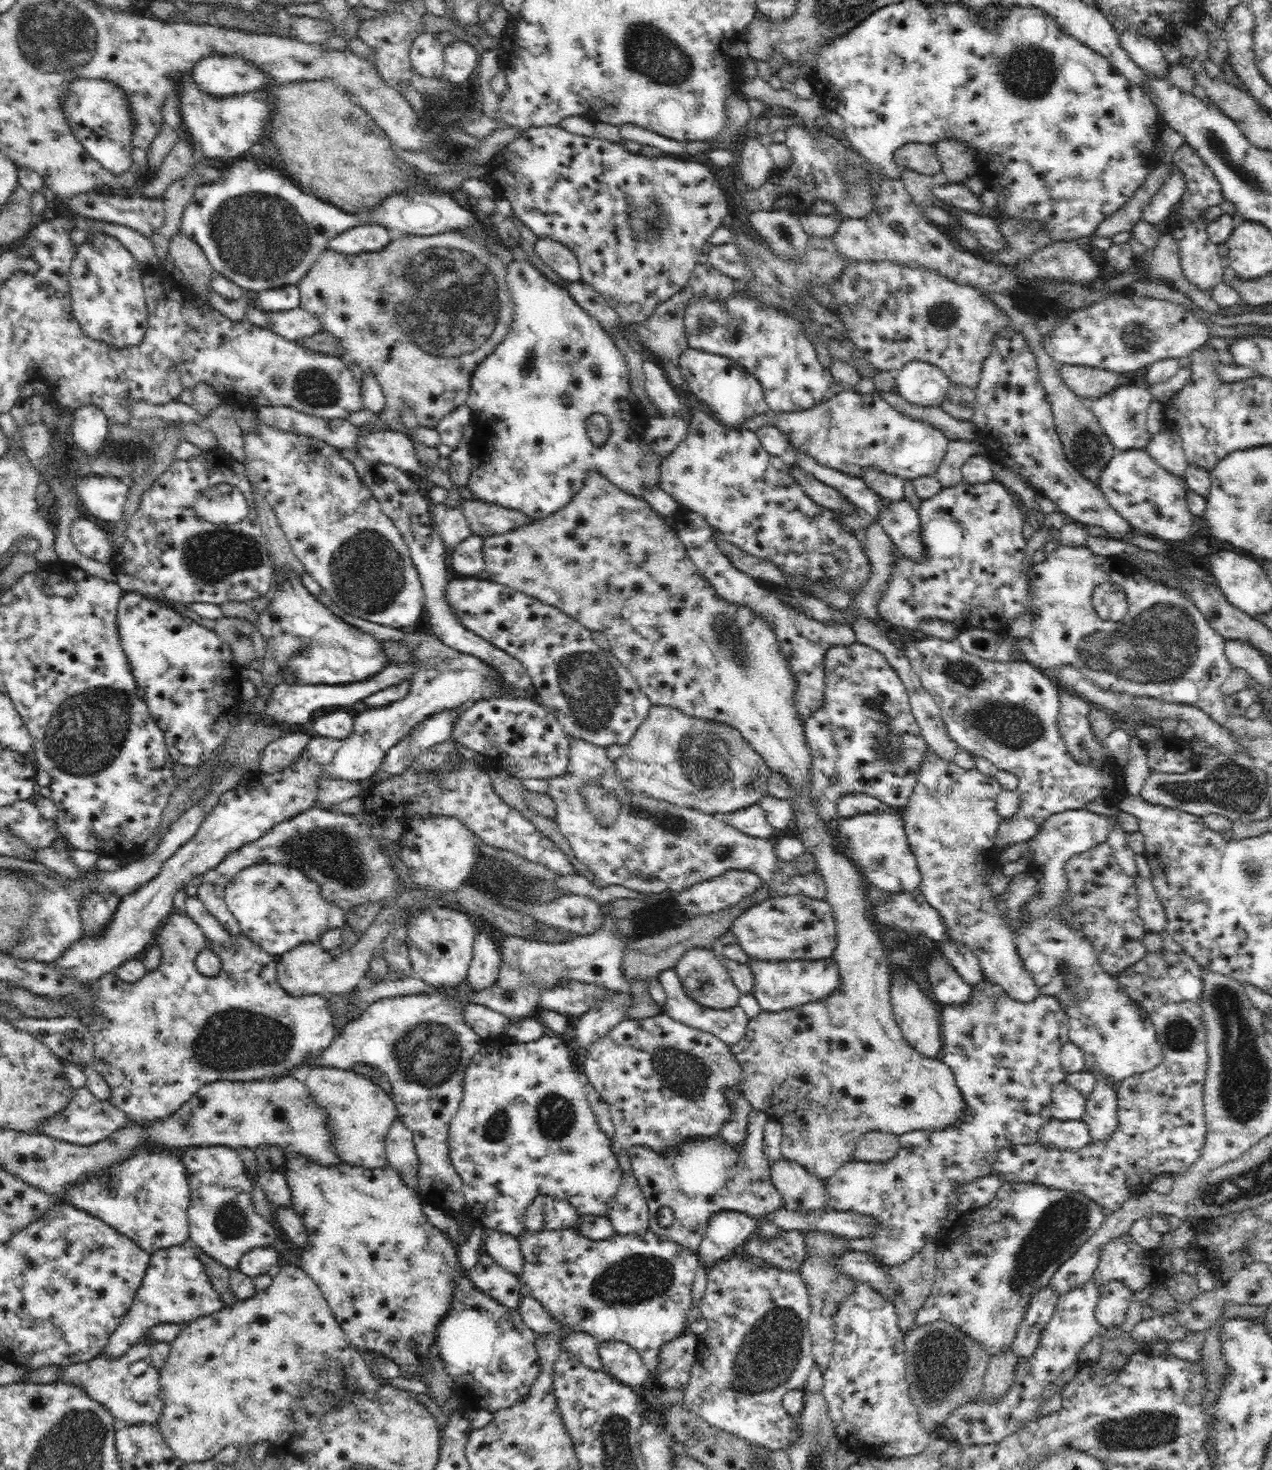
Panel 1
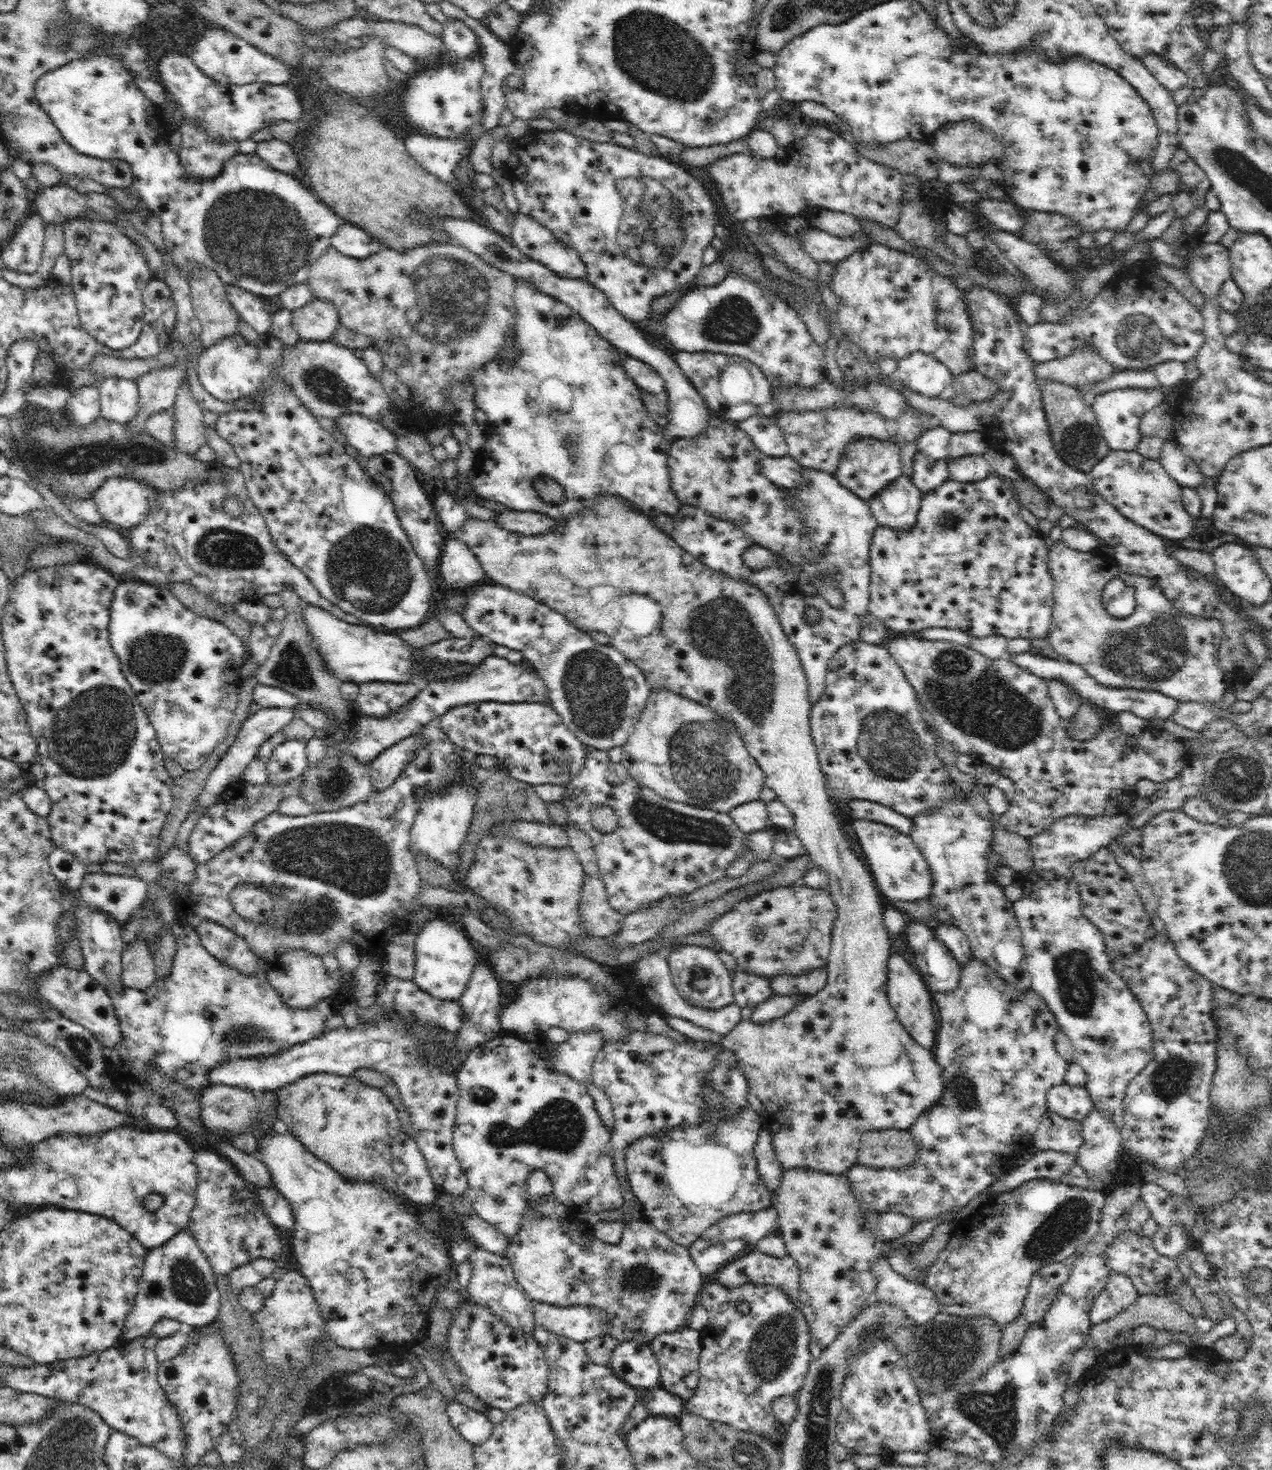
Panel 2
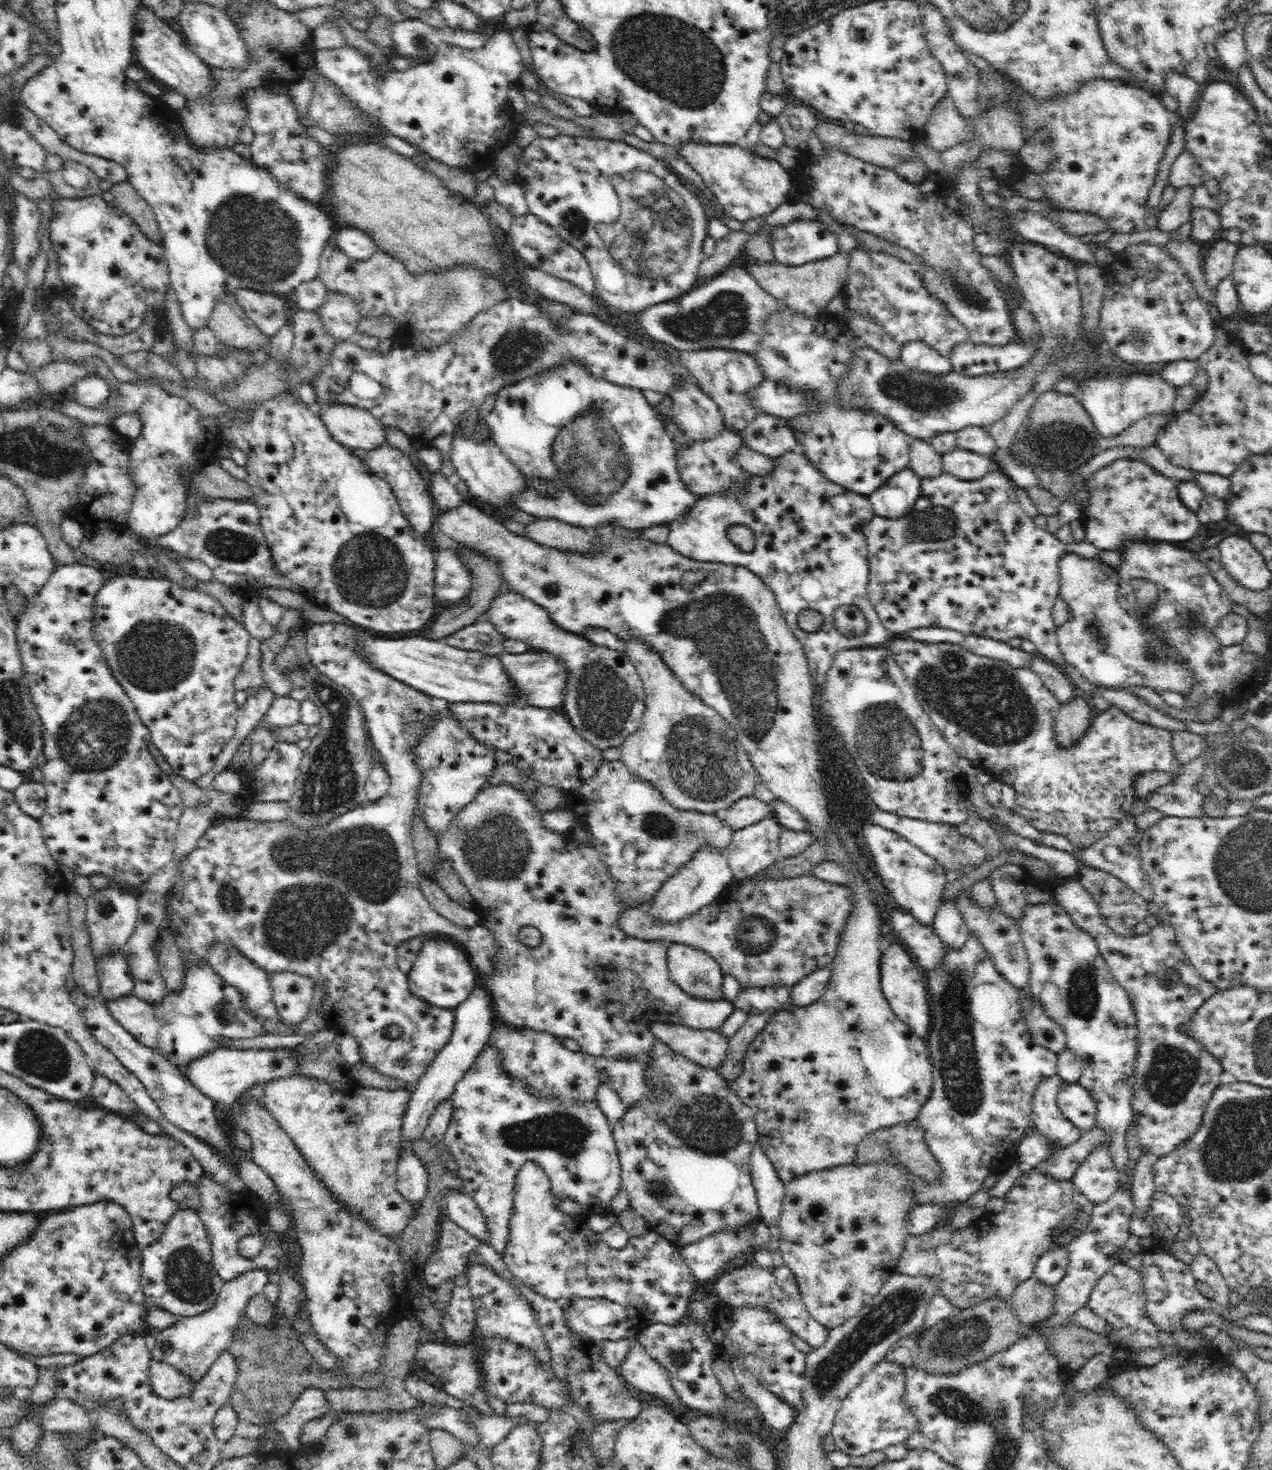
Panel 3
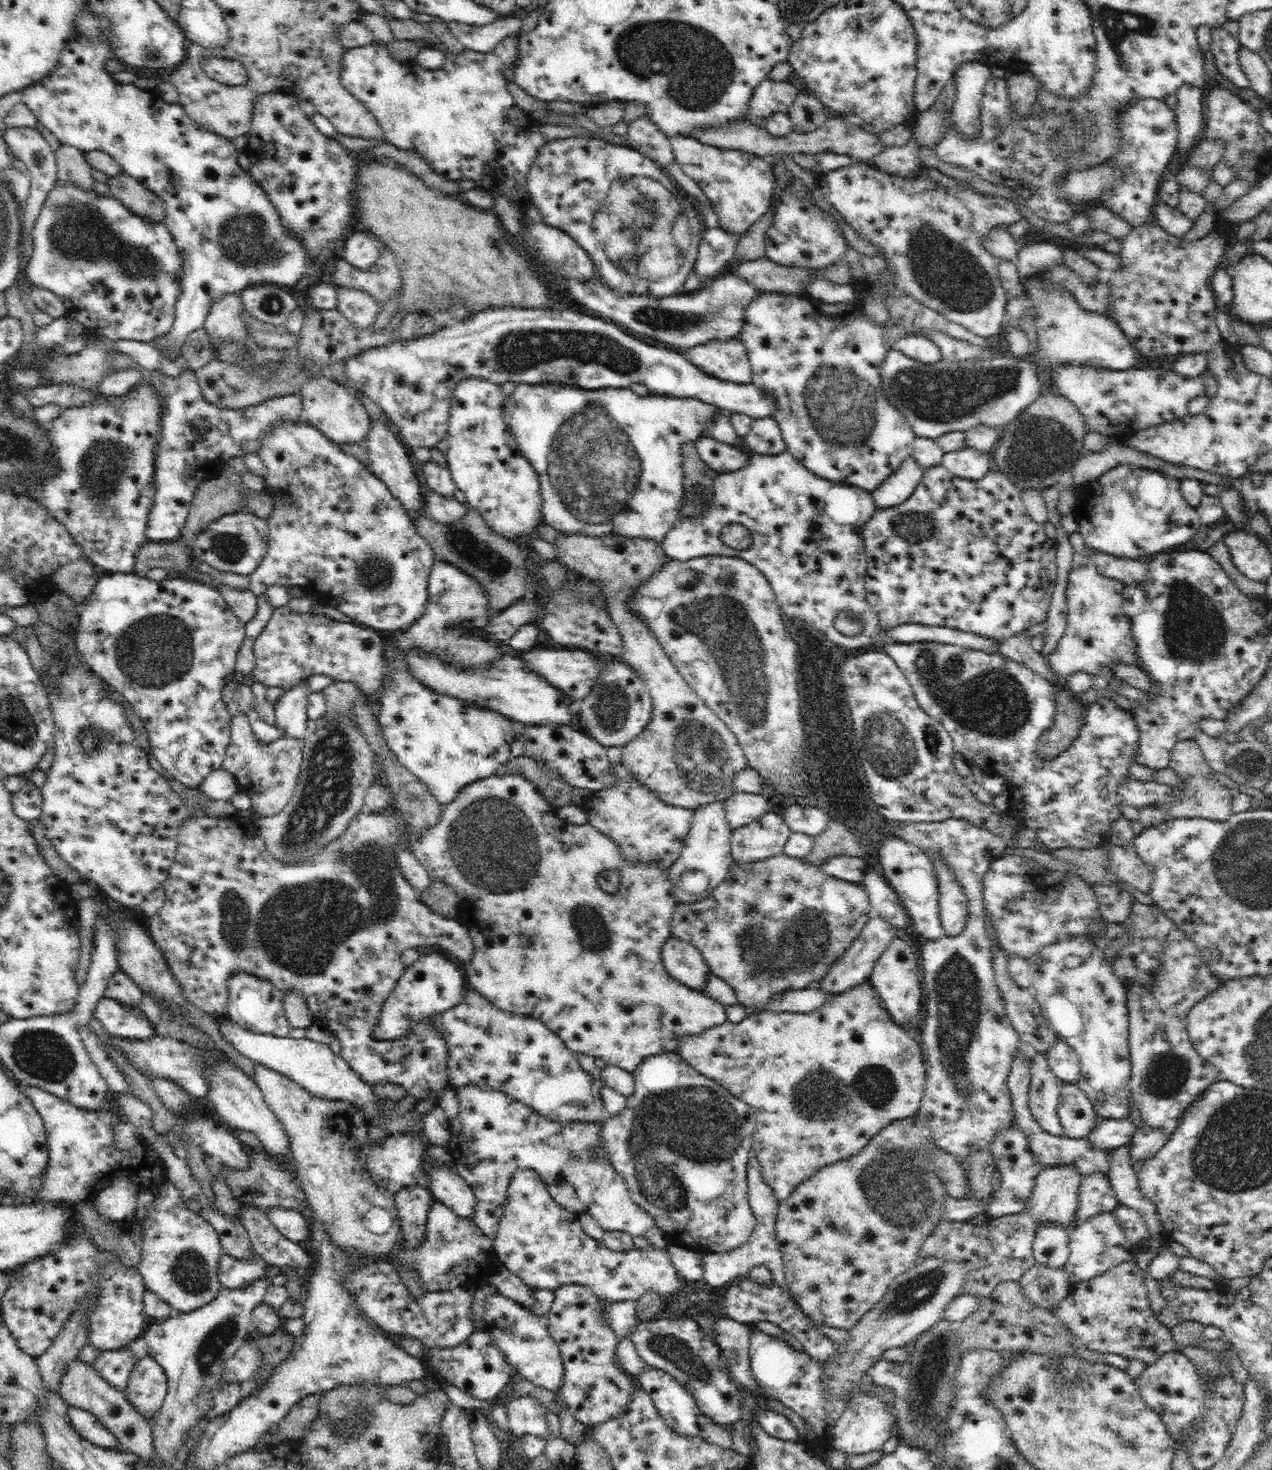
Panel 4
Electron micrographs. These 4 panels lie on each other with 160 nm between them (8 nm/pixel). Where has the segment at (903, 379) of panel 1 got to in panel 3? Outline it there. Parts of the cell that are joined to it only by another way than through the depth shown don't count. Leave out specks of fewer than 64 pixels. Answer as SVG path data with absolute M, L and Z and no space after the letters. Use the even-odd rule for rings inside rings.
M918 340L902 344L900 359L909 368L914 368L918 372L925 372L926 374L948 374L950 370L953 370L948 356L942 356L938 350Z

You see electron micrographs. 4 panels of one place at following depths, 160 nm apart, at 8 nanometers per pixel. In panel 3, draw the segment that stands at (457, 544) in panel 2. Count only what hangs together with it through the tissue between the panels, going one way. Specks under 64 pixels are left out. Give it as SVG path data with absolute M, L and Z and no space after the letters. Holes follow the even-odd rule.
M453 548L440 549L435 559L435 604L446 608L462 602L471 589L470 569Z

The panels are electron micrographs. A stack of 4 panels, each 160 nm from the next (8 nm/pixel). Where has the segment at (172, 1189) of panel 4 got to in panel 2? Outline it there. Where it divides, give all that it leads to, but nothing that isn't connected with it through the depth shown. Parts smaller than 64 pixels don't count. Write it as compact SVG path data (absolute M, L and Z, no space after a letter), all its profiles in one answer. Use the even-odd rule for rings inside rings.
M188 1228L180 1230L163 1246L150 1249L144 1265L133 1309L125 1320L122 1342L151 1335L153 1325L162 1318L178 1320L184 1327L202 1327L215 1323L221 1306L216 1274Z

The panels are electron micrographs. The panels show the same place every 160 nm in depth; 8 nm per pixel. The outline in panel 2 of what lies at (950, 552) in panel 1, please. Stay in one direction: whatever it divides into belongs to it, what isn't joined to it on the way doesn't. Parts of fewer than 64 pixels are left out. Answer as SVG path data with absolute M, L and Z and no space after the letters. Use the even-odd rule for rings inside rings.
M992 474L987 476L981 481L974 482L960 482L952 478L948 478L946 482L943 482L935 488L934 490L928 490L923 492L920 508L916 516L916 522L914 522L914 527L910 531L898 531L890 529L886 526L878 526L874 532L874 537L872 537L872 542L870 542L870 552L869 552L869 563L871 568L871 580L870 580L870 600L868 610L872 615L879 618L887 630L890 632L891 636L898 636L898 634L904 634L904 632L926 630L927 628L940 627L940 628L950 628L950 629L960 629L969 634L970 637L985 637L988 635L1005 636L1006 638L1047 638L1045 634L1048 632L1050 623L1052 622L1052 611L1053 611L1053 580L1051 572L1049 571L1048 557L1049 548L1044 542L1044 535L1038 530L1032 529L1030 525L1023 519L1021 515L1021 503L1017 499L1017 493L1013 486L1013 481L1007 479L1006 477L1001 477L1000 475Z

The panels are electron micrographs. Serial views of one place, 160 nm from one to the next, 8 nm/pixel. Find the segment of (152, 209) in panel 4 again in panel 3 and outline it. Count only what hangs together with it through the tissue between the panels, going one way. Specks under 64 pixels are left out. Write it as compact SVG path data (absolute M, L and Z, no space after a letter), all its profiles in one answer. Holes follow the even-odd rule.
M130 181L113 184L109 190L114 196L114 204L119 206L150 240L161 242L162 233L154 211Z

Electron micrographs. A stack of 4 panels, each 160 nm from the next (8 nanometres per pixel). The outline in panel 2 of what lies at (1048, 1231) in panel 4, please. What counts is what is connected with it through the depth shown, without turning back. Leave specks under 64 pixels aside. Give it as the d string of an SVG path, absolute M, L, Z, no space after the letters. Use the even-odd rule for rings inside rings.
M1052 1262L1046 1265L1031 1279L1023 1302L1023 1317L1028 1327L1036 1327L1042 1322L1046 1310L1070 1278L1071 1268L1068 1262Z

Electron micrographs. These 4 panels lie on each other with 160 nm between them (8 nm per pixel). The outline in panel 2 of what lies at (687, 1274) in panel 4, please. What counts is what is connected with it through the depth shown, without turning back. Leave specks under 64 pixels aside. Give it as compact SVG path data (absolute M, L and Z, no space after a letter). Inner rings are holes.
M760 1210L757 1213L738 1213L720 1219L718 1224L705 1230L696 1242L689 1247L689 1252L702 1276L719 1273L730 1262L730 1258L738 1258L748 1254L754 1246L771 1231L778 1230L777 1211Z

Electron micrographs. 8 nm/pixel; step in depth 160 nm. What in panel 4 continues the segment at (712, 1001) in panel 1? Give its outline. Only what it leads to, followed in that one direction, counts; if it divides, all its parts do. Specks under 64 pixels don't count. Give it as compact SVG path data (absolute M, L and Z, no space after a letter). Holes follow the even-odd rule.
M671 935L662 947L661 957L670 976L694 990L704 990L711 972L702 953L692 943Z

